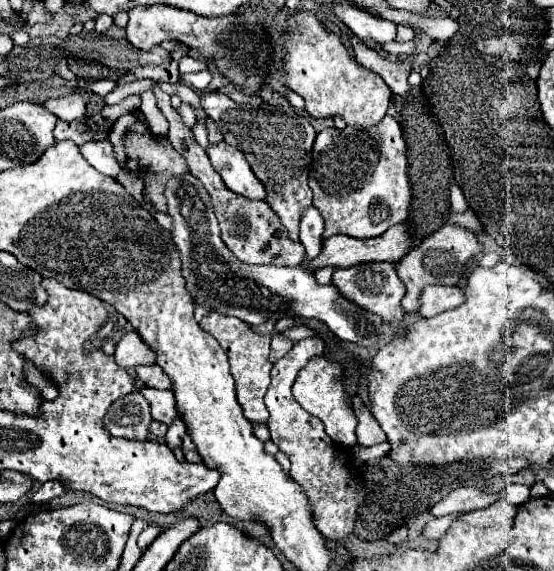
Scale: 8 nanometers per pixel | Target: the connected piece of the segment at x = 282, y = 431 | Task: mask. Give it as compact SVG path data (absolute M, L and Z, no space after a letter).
M320 338L300 340L284 358L280 358L280 362L274 364L272 382L264 396L264 404L270 412L266 426L270 430L272 442L290 458L290 476L302 486L302 490L306 490L318 530L332 542L344 542L354 530L358 506L364 502L368 490L364 488L364 480L356 470L356 462L350 450L334 444L332 438L328 438L328 434L324 432L322 422L308 414L290 392L298 372L314 356L322 356L324 350L326 346Z

